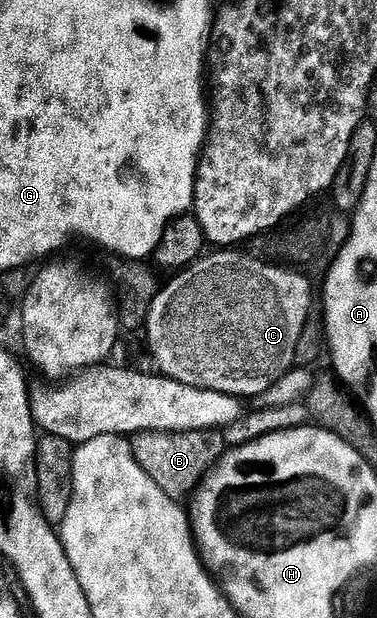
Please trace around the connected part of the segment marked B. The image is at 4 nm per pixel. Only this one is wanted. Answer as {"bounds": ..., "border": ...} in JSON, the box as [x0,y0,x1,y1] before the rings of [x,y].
{"bounds":[129,429,228,500],"border":[[[221,429],[183,430],[167,432],[164,430],[146,430],[129,439],[134,459],[156,480],[169,498],[183,500],[211,473],[212,467],[228,449],[228,443]]]}

